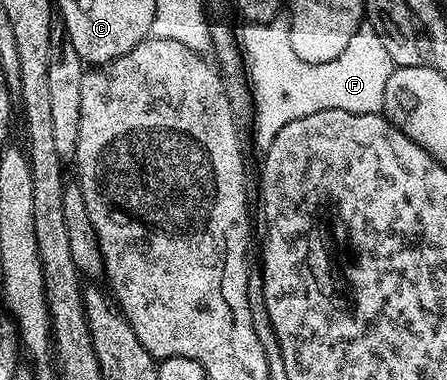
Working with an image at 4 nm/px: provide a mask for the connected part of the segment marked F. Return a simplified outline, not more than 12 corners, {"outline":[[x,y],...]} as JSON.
{"outline":[[267,22],[237,39],[255,97],[255,142],[313,112],[382,111],[393,67],[360,26],[319,86],[287,80]]}

